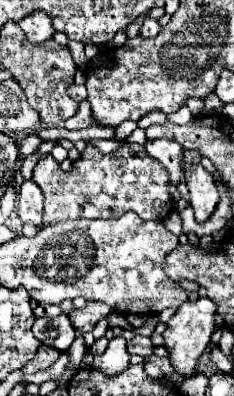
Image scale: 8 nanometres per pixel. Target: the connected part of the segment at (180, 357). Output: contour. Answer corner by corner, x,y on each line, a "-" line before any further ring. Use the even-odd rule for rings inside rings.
199,298
197,302
185,302
179,306
177,314
167,322
167,330
163,332
165,348
169,350
169,360
173,370
183,378
193,378
197,374
199,358
211,342
211,334
215,332
215,314
217,306
209,298

